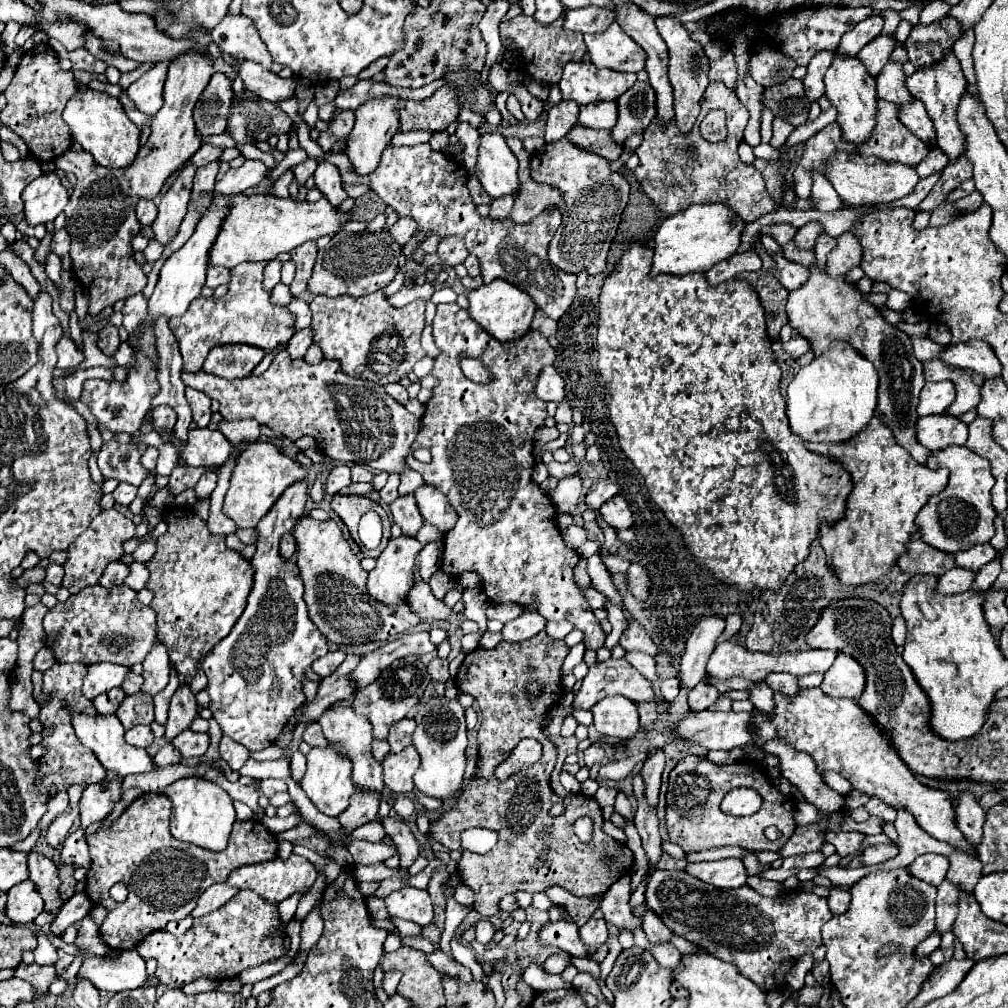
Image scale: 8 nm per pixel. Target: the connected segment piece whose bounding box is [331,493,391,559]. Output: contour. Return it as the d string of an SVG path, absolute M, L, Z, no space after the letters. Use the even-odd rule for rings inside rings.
M339 493L333 495L331 507L333 507L333 511L343 519L343 523L347 525L351 537L353 537L355 543L361 547L363 555L377 559L377 557L381 555L381 551L385 549L385 545L387 545L387 541L389 541L389 535L391 535L391 521L389 521L387 511L385 511L379 503L371 501L369 497L363 497L363 495L339 495ZM367 511L379 513L379 515L381 515L381 521L383 521L383 539L381 539L381 545L379 545L377 549L367 549L367 547L359 541L359 537L357 537L359 519L361 519Z

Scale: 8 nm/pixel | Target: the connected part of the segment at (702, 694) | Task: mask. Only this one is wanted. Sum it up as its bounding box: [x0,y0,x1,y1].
[689,681,719,711]

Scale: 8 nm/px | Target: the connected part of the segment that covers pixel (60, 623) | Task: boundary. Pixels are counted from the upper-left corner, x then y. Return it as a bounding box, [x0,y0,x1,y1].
[43,585,157,667]

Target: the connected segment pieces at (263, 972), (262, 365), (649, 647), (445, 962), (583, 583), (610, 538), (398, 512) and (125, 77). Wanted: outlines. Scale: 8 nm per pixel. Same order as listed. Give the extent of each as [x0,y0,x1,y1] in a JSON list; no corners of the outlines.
[[237,947,297,985],[251,345,285,376],[619,621,659,657],[427,949,459,975],[574,558,591,591],[597,515,617,555],[391,495,423,535],[119,63,155,89]]

